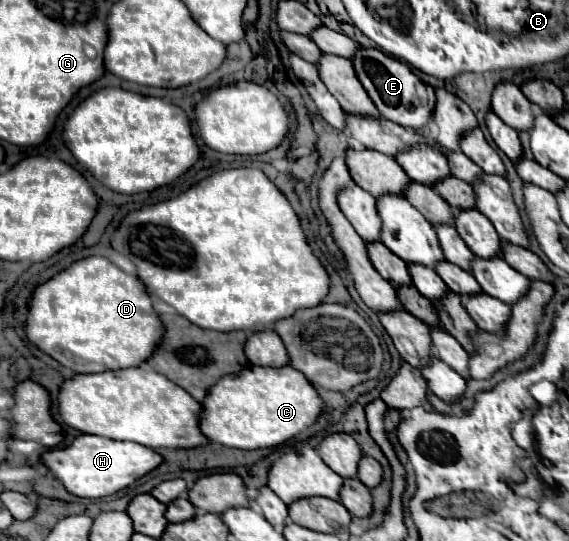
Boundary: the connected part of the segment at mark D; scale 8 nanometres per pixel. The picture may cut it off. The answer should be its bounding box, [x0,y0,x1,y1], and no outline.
[25,256,163,374]

